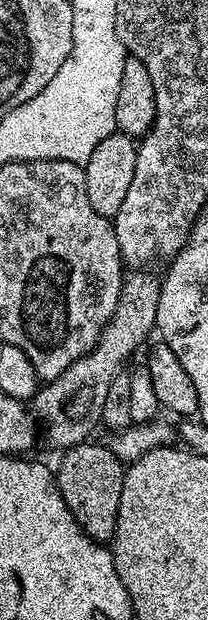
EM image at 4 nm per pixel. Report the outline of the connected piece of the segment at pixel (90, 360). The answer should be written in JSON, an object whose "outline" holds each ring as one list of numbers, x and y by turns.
{"outline":[[135,269,124,278,123,288,117,301,117,309,113,309,113,317,105,325,101,337,95,343,89,354,83,355,61,377,50,380,46,385,40,386,34,399,30,400,29,407,37,416,38,422,47,430,47,439,56,447,59,453,67,450,69,447,76,447,79,443,88,442,91,430,100,426,103,410,105,409,105,397,109,394,109,385,113,385,113,377,117,377,128,366,127,358,146,341,156,330,157,321,157,301,159,300,158,278,154,279,149,272,144,269]]}

